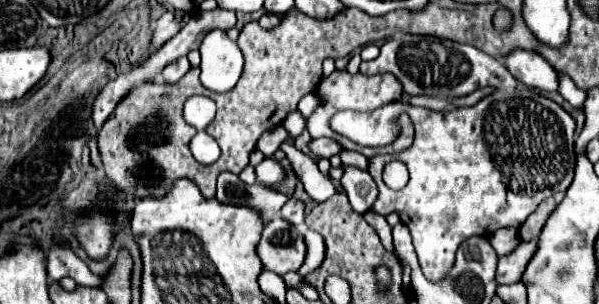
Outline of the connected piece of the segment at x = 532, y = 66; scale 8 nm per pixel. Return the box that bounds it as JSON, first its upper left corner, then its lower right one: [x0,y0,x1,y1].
[501,50,557,92]

